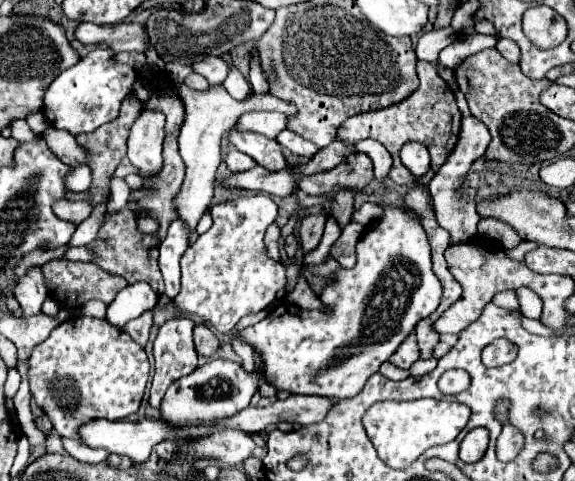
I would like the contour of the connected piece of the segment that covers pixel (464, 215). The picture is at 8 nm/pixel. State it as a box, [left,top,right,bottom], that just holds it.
[431,116,491,244]

